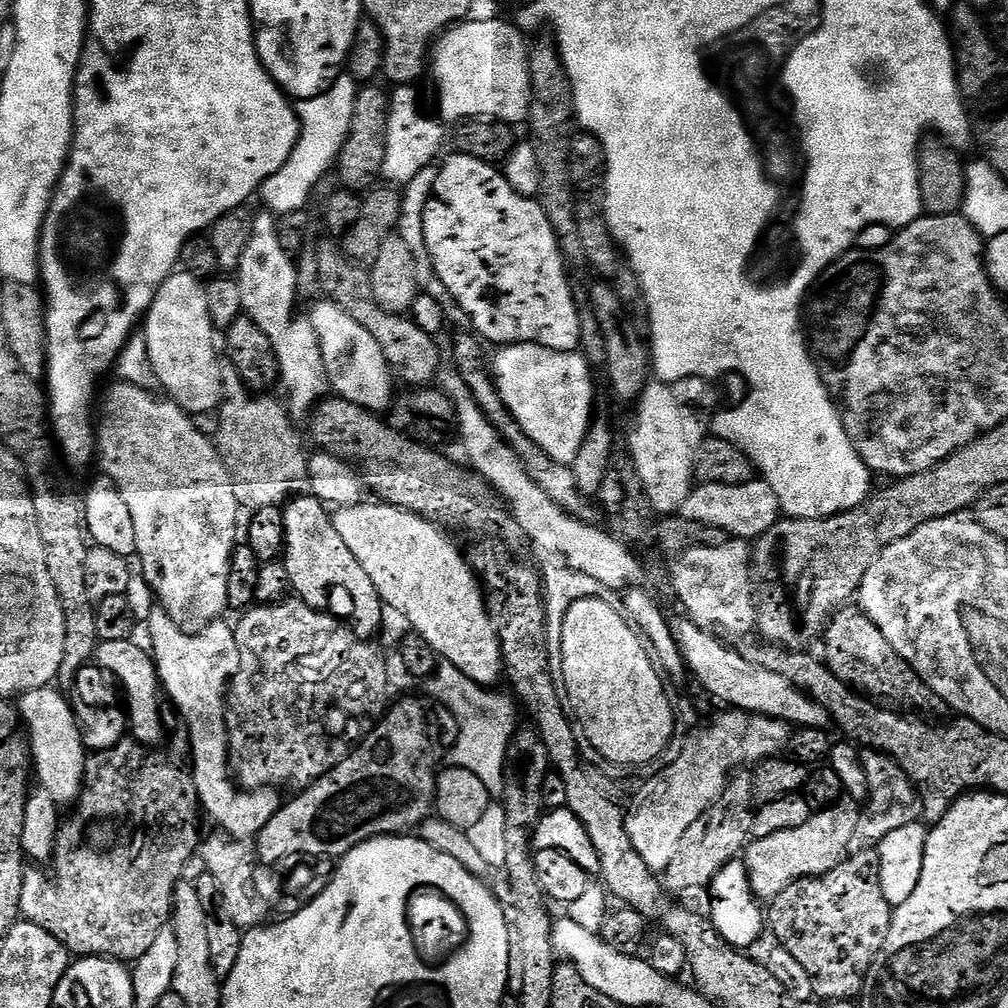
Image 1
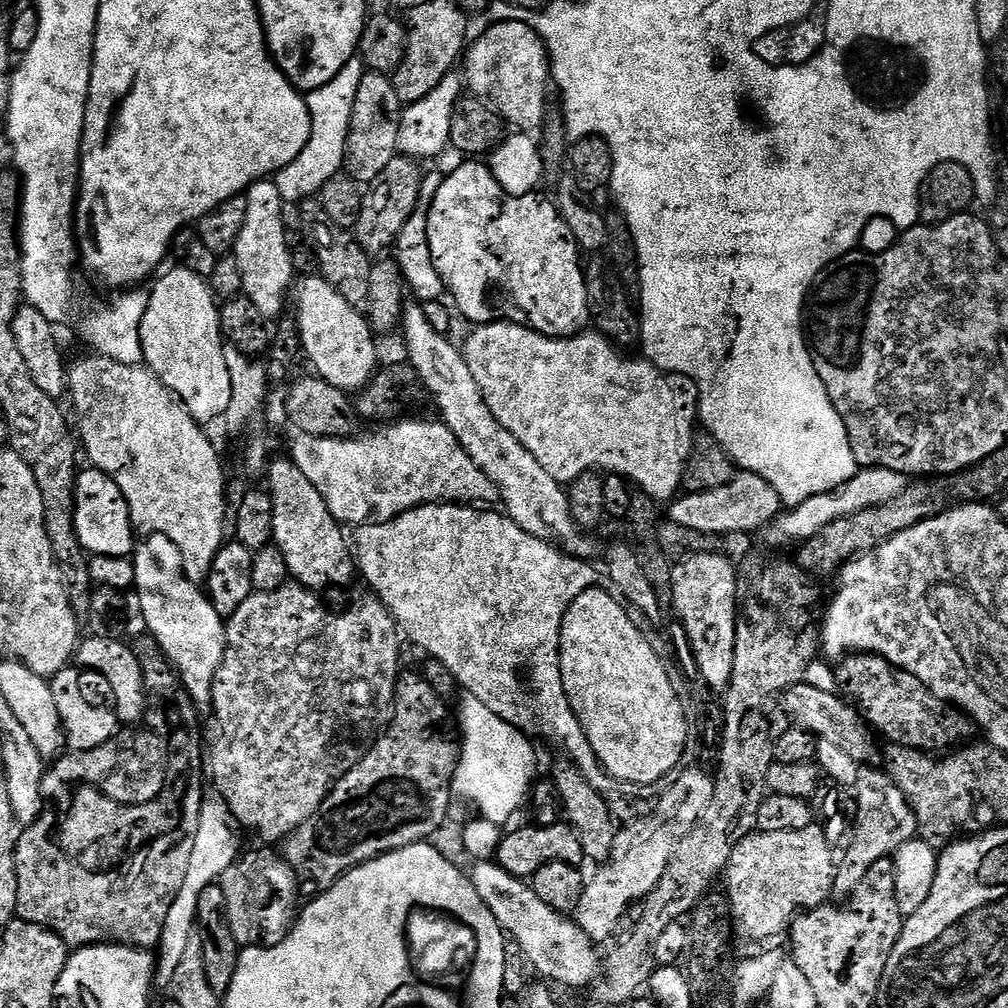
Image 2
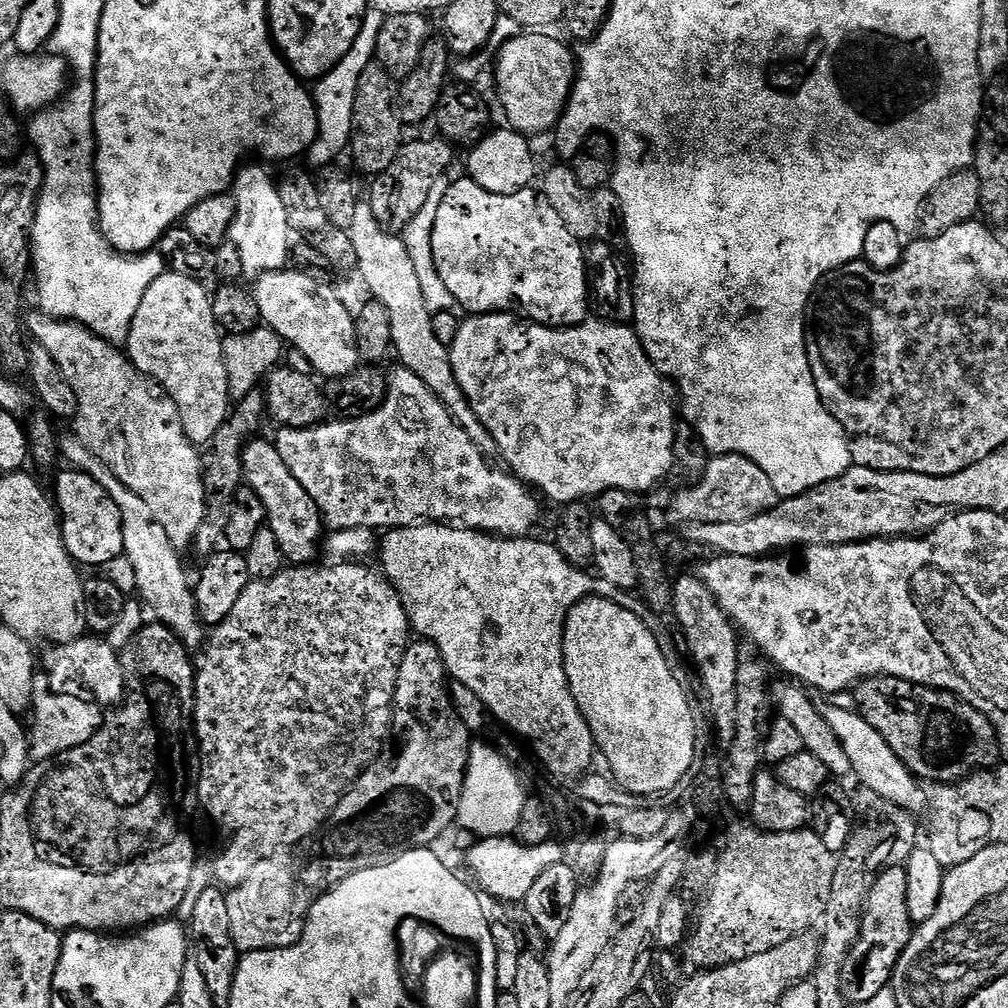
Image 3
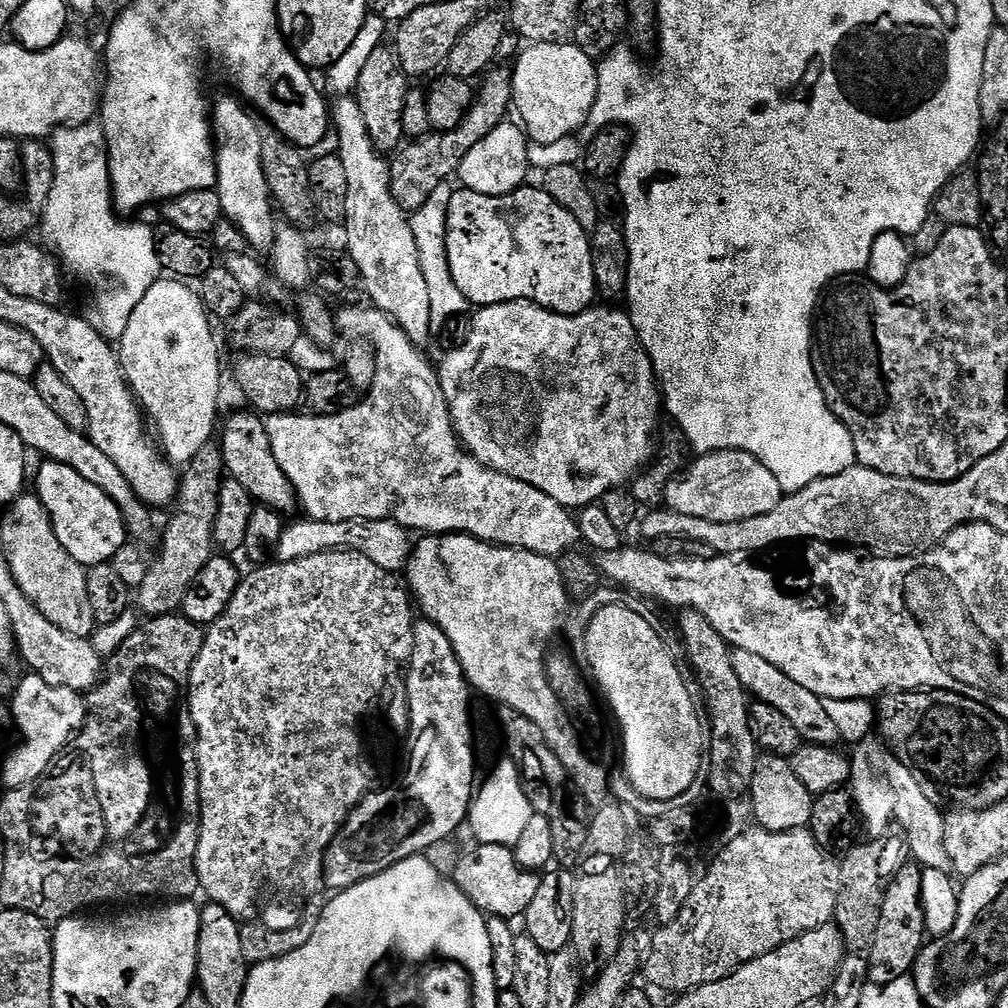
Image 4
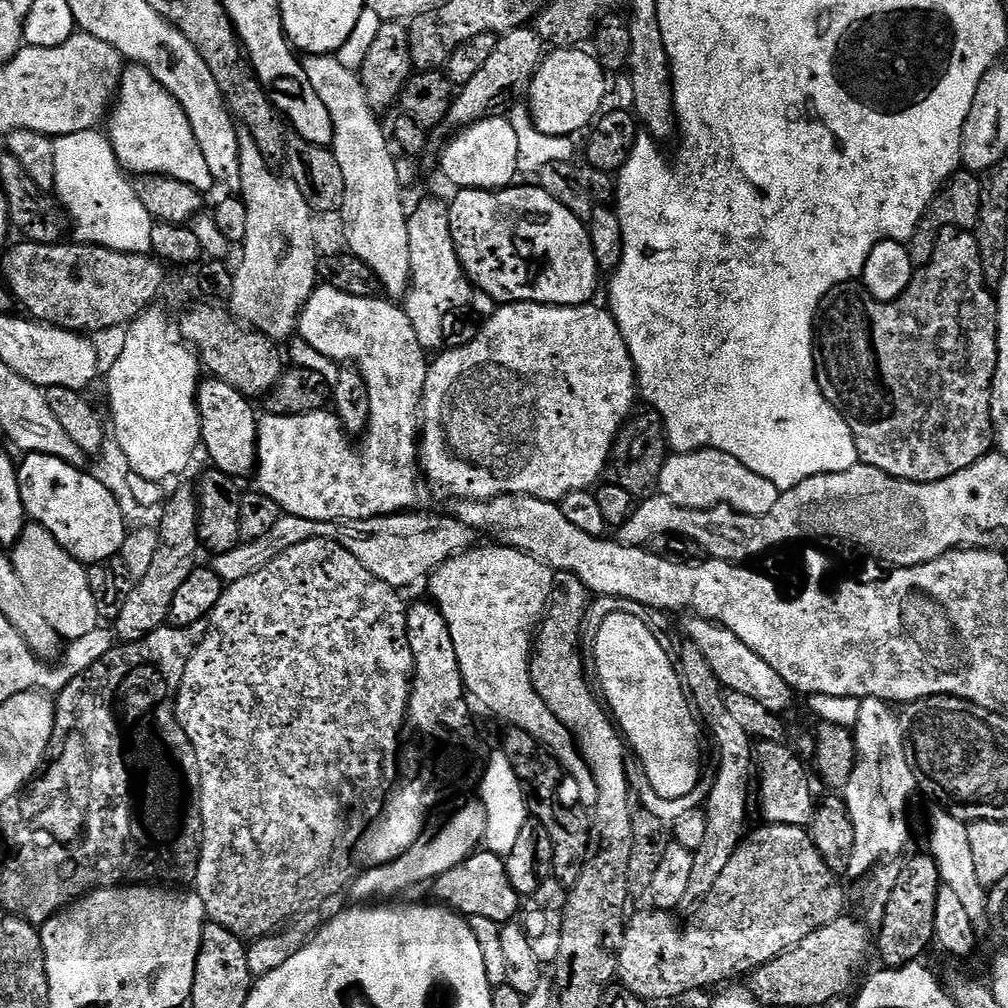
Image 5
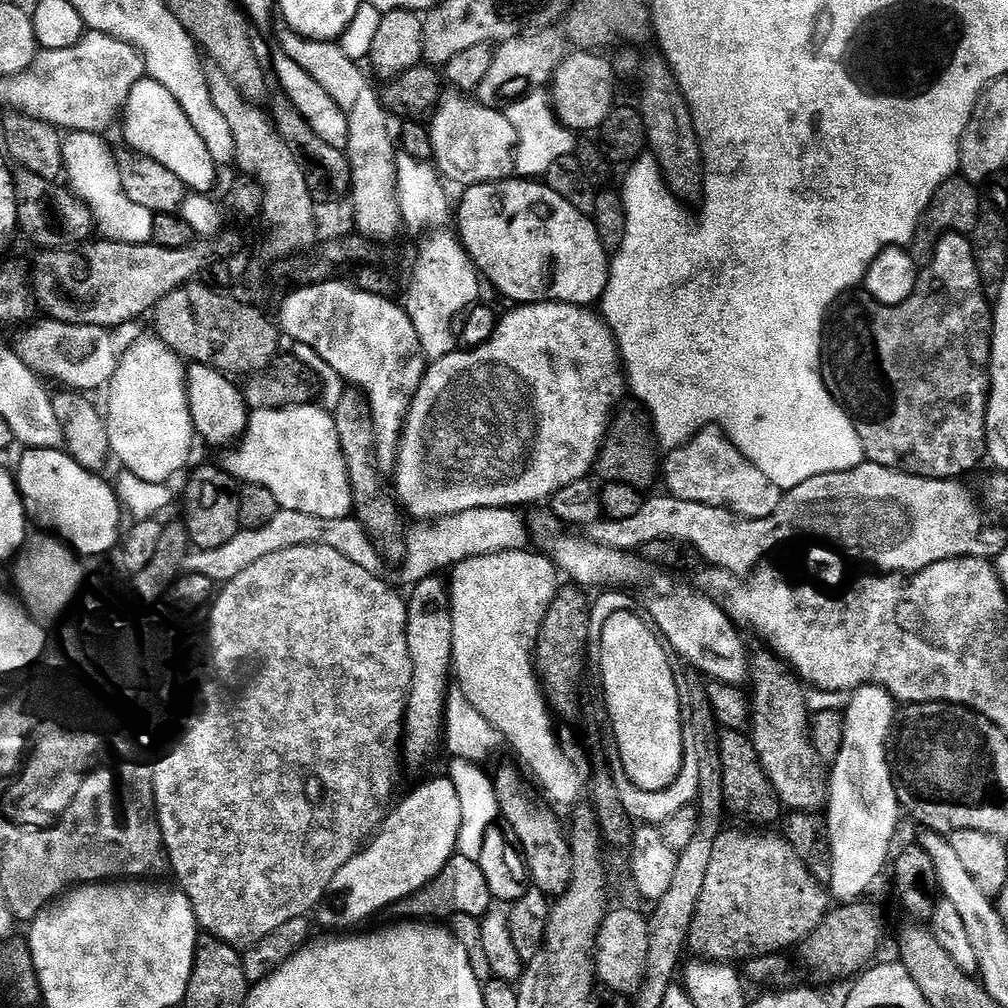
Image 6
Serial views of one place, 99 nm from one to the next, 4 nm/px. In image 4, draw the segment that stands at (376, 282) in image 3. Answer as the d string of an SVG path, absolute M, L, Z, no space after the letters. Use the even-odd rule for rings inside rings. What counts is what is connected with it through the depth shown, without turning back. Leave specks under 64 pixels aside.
M340 98L334 104L334 128L340 131L340 149L338 155L342 166L346 166L346 214L342 227L348 231L346 251L353 256L360 271L362 288L368 291L371 303L380 312L385 312L392 323L402 329L417 346L424 346L428 335L434 331L430 318L430 294L426 290L426 277L422 275L422 266L418 262L418 245L414 243L414 230L409 213L398 206L392 193L392 174L390 164L381 152L370 142L366 134L366 122L362 119L362 110L354 98Z

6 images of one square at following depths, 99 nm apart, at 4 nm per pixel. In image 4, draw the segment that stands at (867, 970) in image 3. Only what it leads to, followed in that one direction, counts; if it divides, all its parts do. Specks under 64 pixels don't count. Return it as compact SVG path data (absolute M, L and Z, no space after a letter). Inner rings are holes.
M905 862L896 877L888 883L880 907L878 930L874 934L872 952L868 956L868 978L874 984L889 984L909 975L916 966L916 955L926 943L922 914L922 868L915 862Z

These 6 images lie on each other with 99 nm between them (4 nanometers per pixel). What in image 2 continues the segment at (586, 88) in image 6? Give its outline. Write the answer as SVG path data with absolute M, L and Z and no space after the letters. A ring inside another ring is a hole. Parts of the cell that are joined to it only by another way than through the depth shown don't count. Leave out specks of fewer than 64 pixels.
M502 21L500 25L486 29L480 38L471 41L462 60L462 75L467 91L477 98L486 98L487 103L503 118L505 125L512 127L513 124L513 129L527 134L533 131L531 128L539 129L543 125L546 109L549 107L550 65L548 52L531 23Z

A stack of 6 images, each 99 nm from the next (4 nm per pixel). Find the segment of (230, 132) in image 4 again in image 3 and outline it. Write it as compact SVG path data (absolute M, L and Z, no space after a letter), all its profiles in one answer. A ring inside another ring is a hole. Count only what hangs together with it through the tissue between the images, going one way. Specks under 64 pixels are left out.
M249 163L241 167L234 181L236 198L236 217L232 223L230 242L238 246L242 254L242 266L245 273L259 274L266 271L287 269L288 236L290 229L286 218L286 206L282 206L282 194L277 181L263 168L265 165Z

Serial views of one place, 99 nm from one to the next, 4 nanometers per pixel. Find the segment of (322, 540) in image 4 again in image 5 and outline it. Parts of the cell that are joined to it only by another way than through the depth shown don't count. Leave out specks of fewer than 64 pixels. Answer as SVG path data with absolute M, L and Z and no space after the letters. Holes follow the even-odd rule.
M409 510L398 512L394 516L375 516L369 520L349 520L327 524L314 522L306 518L298 518L287 514L281 515L274 530L266 534L266 538L258 538L241 542L237 548L226 554L215 557L214 567L218 575L228 584L238 582L242 578L250 578L262 566L270 563L275 556L290 550L290 546L298 546L307 540L337 540L374 578L386 582L386 586L397 590L405 590L411 584L427 581L437 568L441 568L447 560L460 556L477 543L478 536L473 529L467 528L455 515L431 516L425 510Z

